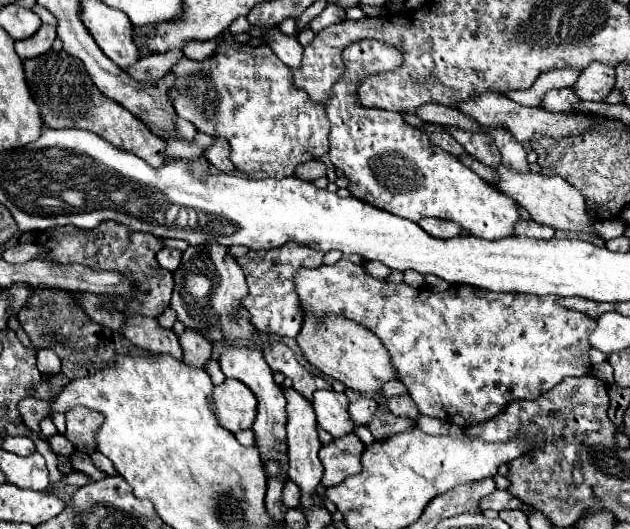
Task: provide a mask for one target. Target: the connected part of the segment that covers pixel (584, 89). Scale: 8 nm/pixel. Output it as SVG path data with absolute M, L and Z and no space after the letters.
M592 63L580 73L576 83L572 85L572 91L578 95L580 101L604 101L604 97L614 87L614 77L614 69Z

